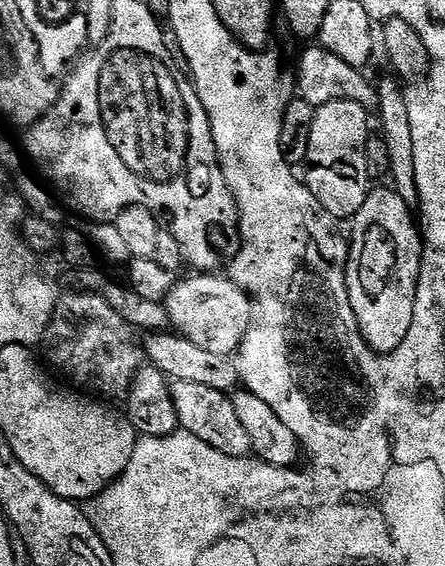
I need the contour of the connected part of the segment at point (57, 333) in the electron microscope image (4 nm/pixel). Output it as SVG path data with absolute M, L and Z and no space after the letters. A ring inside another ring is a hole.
M77 291L75 295L61 295L56 301L46 333L49 362L72 383L69 385L85 393L109 401L127 397L146 360L138 340L132 337L135 336L133 329L110 310L101 296L84 291Z

